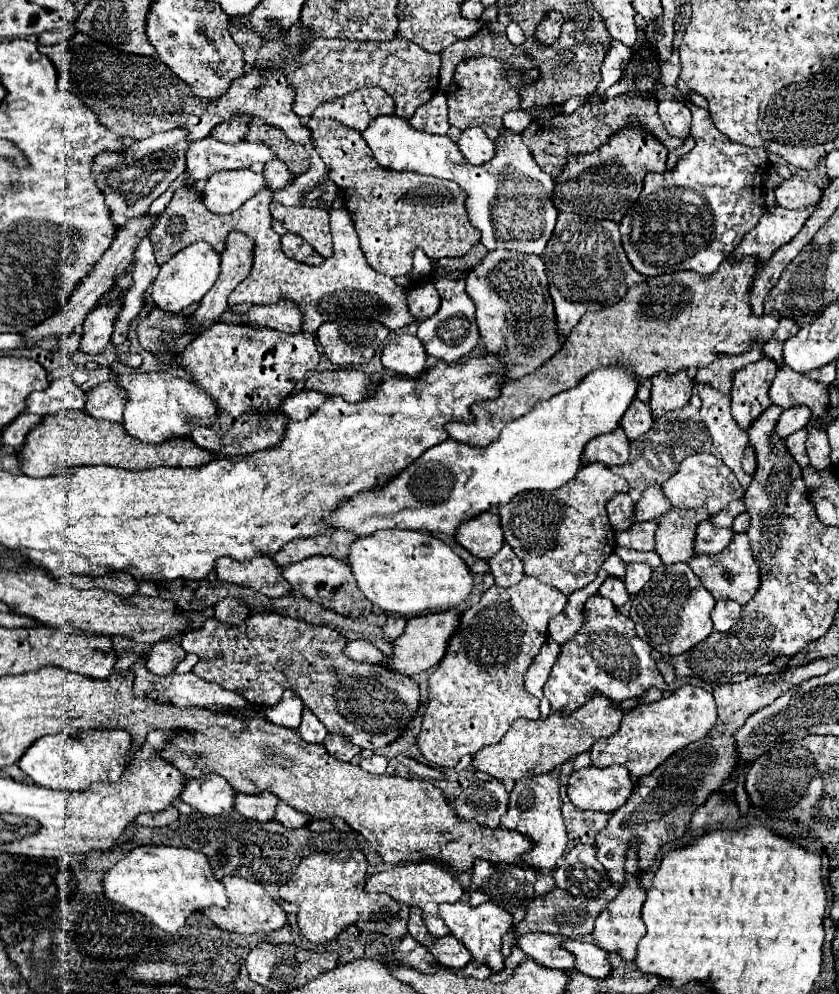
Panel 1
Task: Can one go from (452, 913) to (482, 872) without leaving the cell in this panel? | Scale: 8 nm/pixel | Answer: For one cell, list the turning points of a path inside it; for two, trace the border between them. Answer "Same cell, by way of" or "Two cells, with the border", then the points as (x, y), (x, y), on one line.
Two cells, with the border (467, 897), (474, 908), (490, 901), (497, 904), (502, 910), (512, 914)

